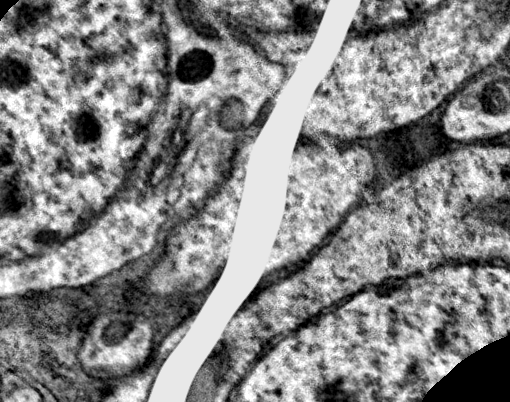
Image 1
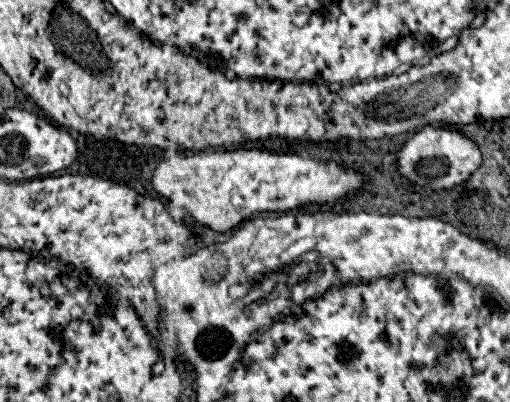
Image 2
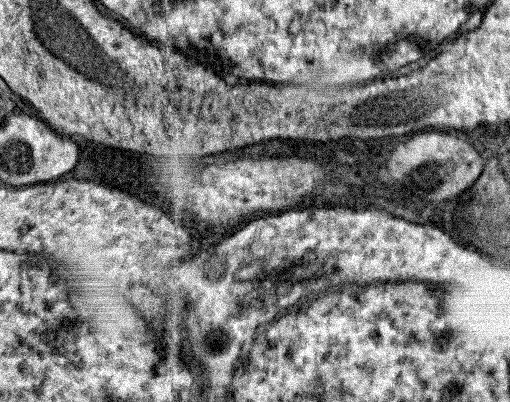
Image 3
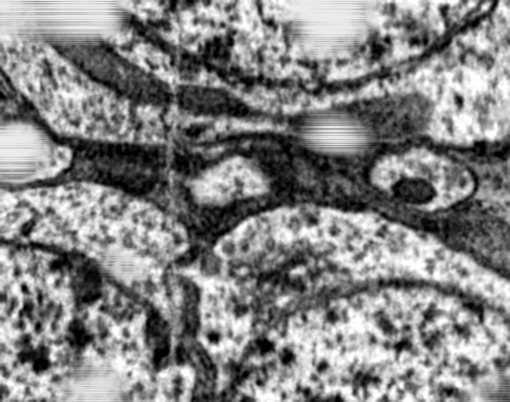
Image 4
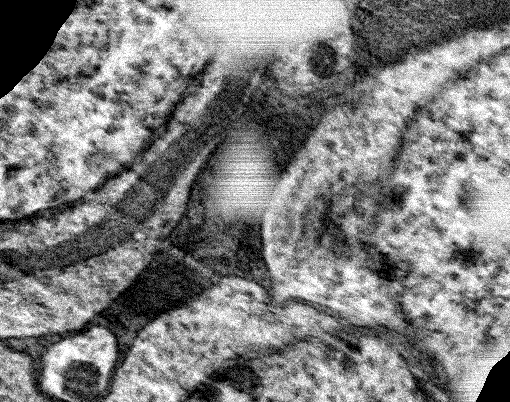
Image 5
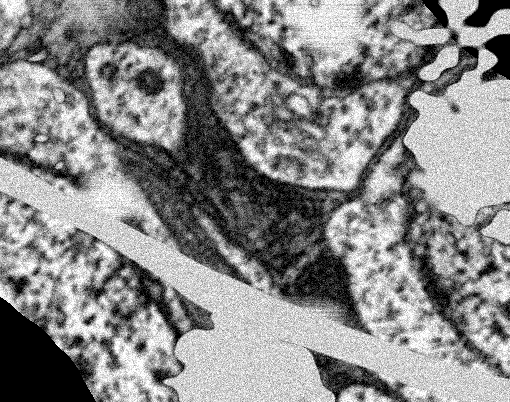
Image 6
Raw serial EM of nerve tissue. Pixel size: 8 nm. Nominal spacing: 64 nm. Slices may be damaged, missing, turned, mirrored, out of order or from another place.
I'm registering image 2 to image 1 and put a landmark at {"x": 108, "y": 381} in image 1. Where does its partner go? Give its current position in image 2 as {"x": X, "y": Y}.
{"x": 472, "y": 129}

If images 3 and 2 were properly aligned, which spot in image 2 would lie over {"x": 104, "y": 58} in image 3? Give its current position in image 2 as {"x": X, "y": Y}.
{"x": 111, "y": 57}

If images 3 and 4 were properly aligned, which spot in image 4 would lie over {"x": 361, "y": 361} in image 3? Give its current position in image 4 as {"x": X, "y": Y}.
{"x": 355, "y": 371}

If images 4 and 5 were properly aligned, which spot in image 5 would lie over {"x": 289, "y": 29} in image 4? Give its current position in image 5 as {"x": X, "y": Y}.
{"x": 134, "y": 79}

